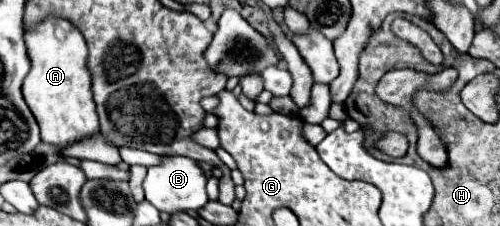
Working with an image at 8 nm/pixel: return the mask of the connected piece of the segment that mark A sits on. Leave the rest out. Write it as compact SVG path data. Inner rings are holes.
M47 16L35 26L25 26L23 40L31 60L31 72L23 80L23 98L41 128L41 140L65 146L97 134L99 120L87 70L87 44L81 32L65 18Z

